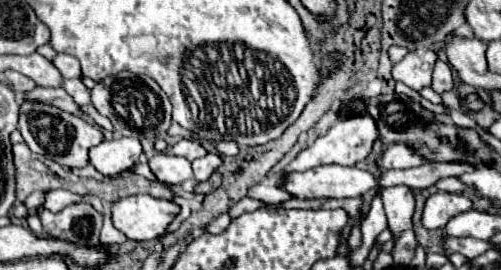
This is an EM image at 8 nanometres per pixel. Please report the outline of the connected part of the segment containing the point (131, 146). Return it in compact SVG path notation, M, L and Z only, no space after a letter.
M119 137L117 141L103 141L95 149L91 149L89 159L91 165L103 175L117 175L129 169L141 155L141 141L135 137Z

